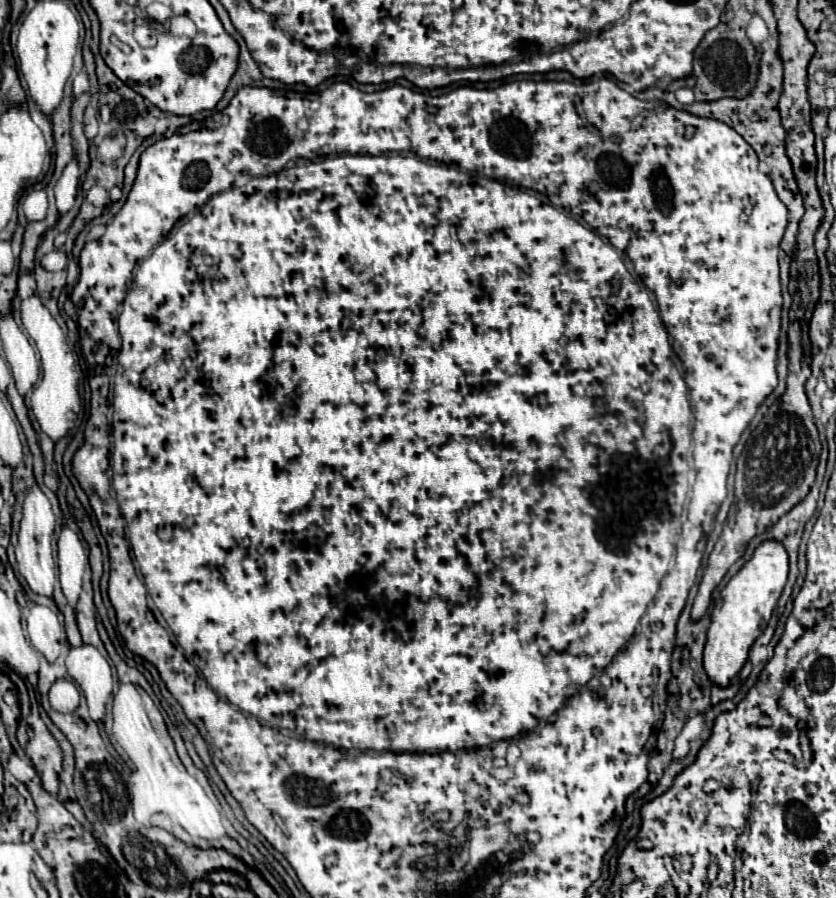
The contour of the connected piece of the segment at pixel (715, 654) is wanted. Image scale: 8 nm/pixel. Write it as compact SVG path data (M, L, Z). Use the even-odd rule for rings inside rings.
M771 539L763 541L753 557L739 569L739 573L725 585L721 591L721 603L711 611L711 625L707 631L703 667L713 683L725 687L729 685L731 677L735 677L743 663L747 661L749 647L753 641L765 631L767 621L783 593L789 573L789 555L783 543Z

